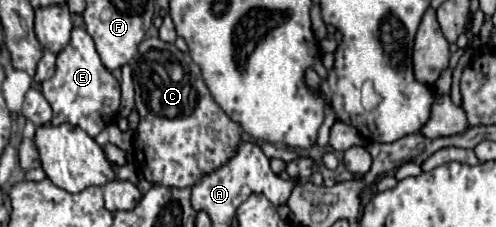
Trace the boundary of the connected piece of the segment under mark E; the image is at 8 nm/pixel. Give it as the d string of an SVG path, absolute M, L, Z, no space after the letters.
M84 27L72 29L70 43L58 53L54 77L42 83L42 95L54 111L52 125L70 123L96 137L114 119L120 107L120 81L102 65L94 41Z

